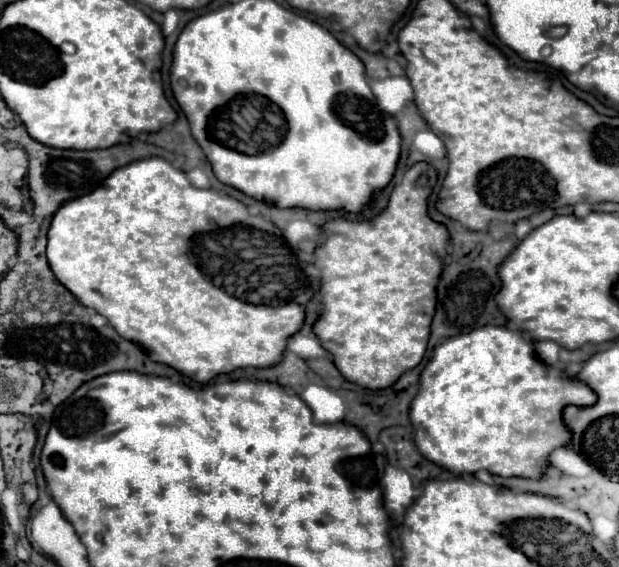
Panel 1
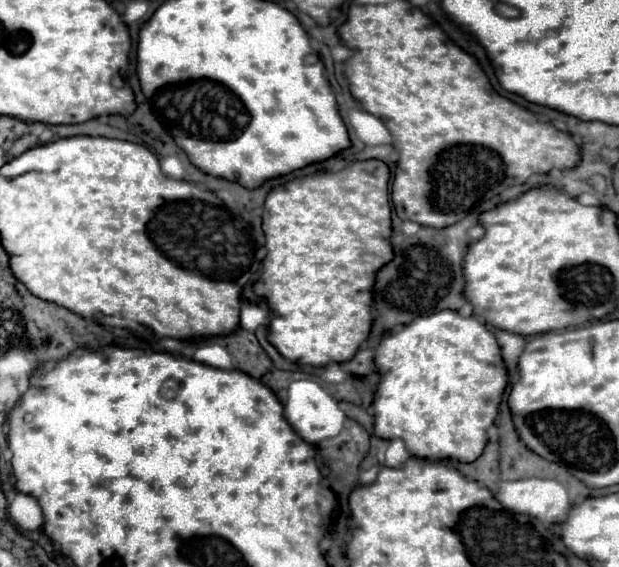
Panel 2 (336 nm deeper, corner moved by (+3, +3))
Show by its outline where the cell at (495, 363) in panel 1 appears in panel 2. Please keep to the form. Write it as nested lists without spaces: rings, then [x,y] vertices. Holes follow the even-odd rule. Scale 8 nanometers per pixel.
[[[437,311],[437,313],[431,313],[431,315],[423,315],[423,317],[417,317],[415,321],[407,323],[401,327],[401,331],[393,331],[393,333],[387,333],[377,349],[375,349],[375,367],[377,367],[377,373],[379,373],[379,385],[375,389],[375,397],[373,397],[373,415],[375,415],[375,435],[381,437],[381,439],[401,439],[407,447],[407,451],[413,455],[413,457],[421,457],[421,459],[457,459],[457,461],[463,461],[463,463],[471,463],[475,461],[485,445],[487,445],[487,429],[493,425],[495,417],[497,417],[497,407],[501,403],[501,395],[507,387],[507,381],[509,381],[509,373],[505,369],[505,363],[501,359],[501,349],[497,345],[497,339],[491,331],[485,329],[485,325],[481,321],[477,321],[475,317],[461,317],[457,311]]]

